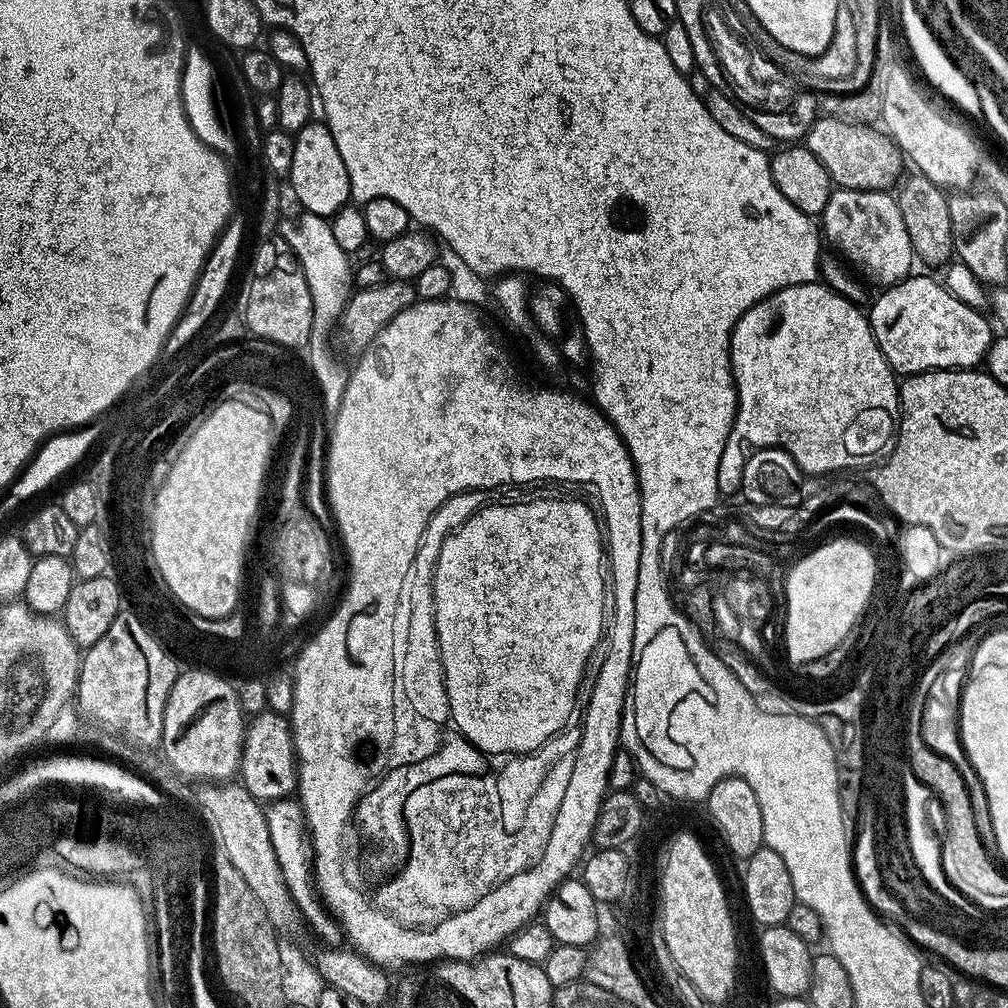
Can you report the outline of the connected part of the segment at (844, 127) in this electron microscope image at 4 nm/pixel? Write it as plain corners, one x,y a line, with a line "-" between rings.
821,115
805,133
804,146
826,166
837,187
885,191
891,189
903,175
904,156
899,145
887,133
880,133
876,129
871,125
847,123

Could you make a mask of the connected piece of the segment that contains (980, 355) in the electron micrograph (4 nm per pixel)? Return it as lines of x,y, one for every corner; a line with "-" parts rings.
916,275
887,285
872,309
867,309
868,323
886,362
897,374
934,372
942,368
975,369
979,365
976,363
987,357
994,339
989,317
984,317
985,313
979,309
966,306
966,302
958,302
939,279

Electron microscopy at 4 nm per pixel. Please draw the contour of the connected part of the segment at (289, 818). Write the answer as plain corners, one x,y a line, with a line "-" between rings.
288,797
267,803
264,808
264,814
268,832
270,832
270,840
285,884
287,884
292,896
298,892
298,895
293,898
298,911
302,915
303,921
305,923
310,922
310,926
316,932
317,936
326,942
325,945
337,945
339,943
337,941
339,939
342,940
344,935
341,925
335,920
334,916
326,913
325,905
319,899
314,887
314,880
308,864
308,858
310,862
312,851
311,843
308,839
307,820
304,816
304,809
301,808
297,799

